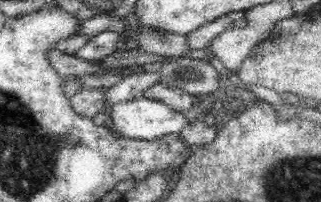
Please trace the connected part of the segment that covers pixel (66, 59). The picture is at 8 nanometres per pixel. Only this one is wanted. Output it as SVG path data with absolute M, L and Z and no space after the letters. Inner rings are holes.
M56 48L49 50L48 58L55 71L57 71L58 76L63 79L76 79L77 77L85 77L85 75L91 75L92 77L120 75L124 79L132 74L145 72L141 65L135 68L130 66L108 68L103 66L103 60L89 61L88 59L81 59L75 55L60 52ZM139 69L143 70L139 71Z

